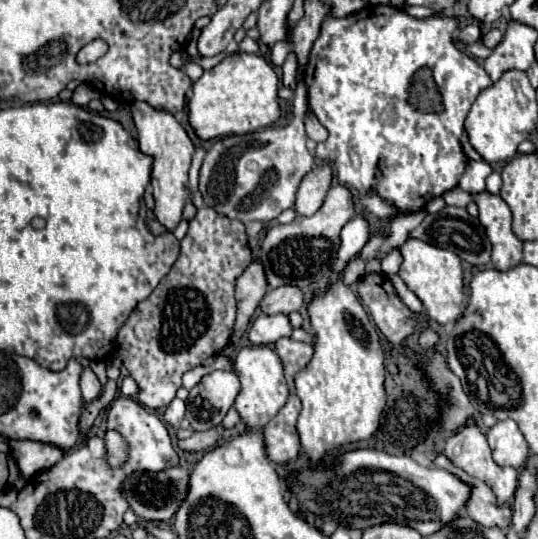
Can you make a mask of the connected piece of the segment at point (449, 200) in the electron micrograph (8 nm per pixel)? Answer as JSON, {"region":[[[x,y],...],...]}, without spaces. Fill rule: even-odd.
{"region":[[[454,188],[452,192],[446,192],[442,198],[450,206],[466,208],[470,202],[474,202],[478,206],[478,212],[480,212],[478,220],[486,228],[486,236],[492,242],[492,264],[496,270],[508,270],[508,268],[522,262],[522,240],[518,240],[512,232],[512,214],[510,214],[508,204],[500,198],[500,194],[490,194],[486,190],[472,194],[472,192],[464,192],[462,188]]]}

